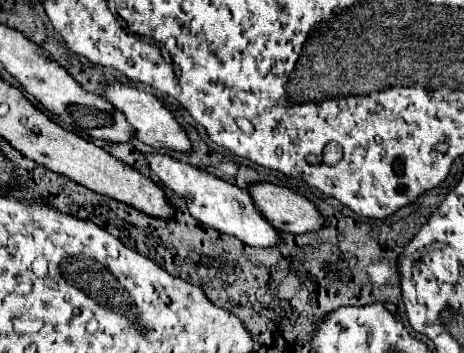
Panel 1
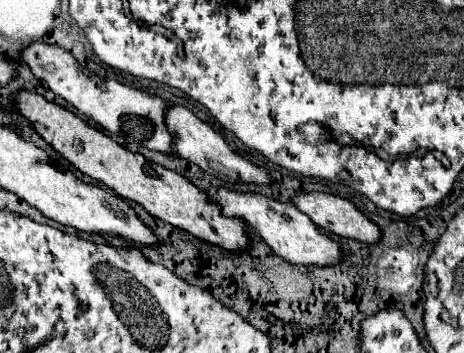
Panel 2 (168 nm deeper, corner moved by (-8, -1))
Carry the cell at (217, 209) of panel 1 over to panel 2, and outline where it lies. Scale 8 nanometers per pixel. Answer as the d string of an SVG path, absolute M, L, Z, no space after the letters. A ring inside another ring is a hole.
M218 189L212 199L222 207L222 213L226 217L242 217L254 231L262 235L262 239L272 247L272 251L280 257L284 257L290 263L298 265L318 265L318 267L330 267L336 263L342 263L344 259L344 247L336 243L330 235L322 233L308 215L298 211L292 203L280 203L274 199L268 199L264 195L254 193L236 193L228 189Z

